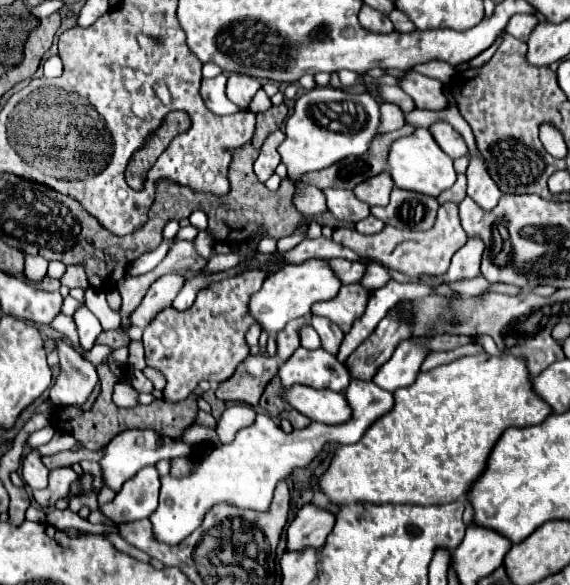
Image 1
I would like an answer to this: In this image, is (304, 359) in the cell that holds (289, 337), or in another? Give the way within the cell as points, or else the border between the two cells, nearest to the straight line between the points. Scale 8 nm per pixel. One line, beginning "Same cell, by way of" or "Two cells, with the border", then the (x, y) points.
Two cells, with the border (281, 363), (286, 362), (287, 359), (290, 359), (291, 355), (293, 355), (293, 353), (295, 353), (295, 351), (300, 346)

